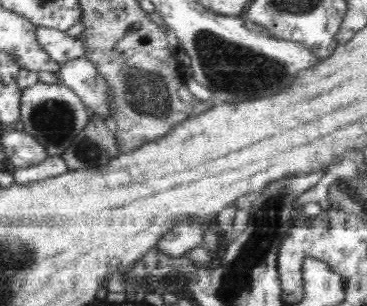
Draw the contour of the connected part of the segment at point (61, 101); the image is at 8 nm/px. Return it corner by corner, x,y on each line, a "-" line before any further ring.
41,81
22,90
20,113
24,132
33,136
39,144
43,144
50,156
59,157
85,130
91,116
81,97
72,88
61,82
48,84

